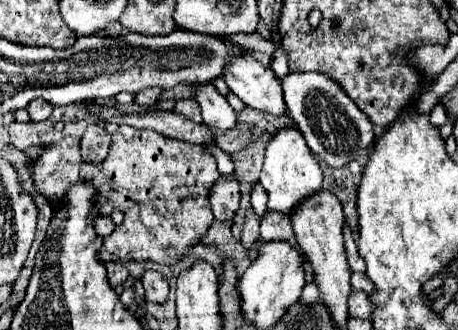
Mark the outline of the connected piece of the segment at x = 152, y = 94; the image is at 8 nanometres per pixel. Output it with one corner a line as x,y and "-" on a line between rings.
143,89
143,91
135,93
135,103
141,107
153,105
159,99
159,93
161,93
161,89

